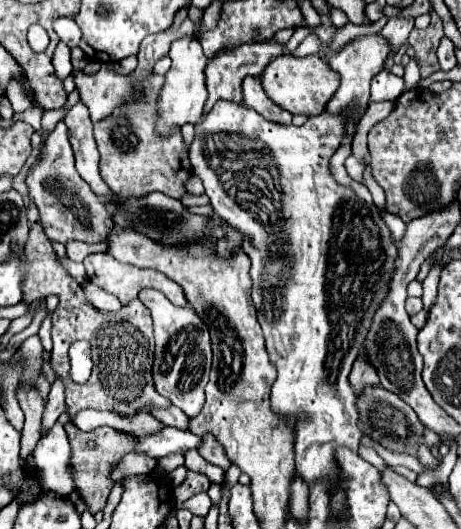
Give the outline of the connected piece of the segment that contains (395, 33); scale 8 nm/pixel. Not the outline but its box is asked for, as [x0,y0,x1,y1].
[378,17,414,51]

